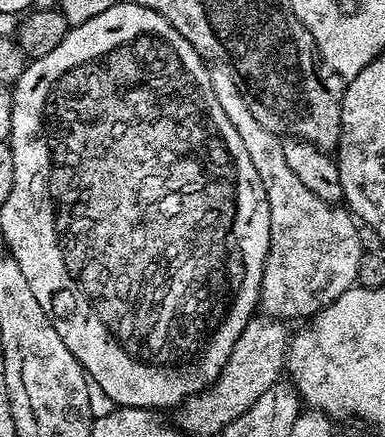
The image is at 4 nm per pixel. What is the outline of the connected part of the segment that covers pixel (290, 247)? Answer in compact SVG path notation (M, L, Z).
M221 65L210 67L212 89L216 89L216 101L220 101L220 109L232 121L232 129L240 133L240 141L244 141L244 149L248 149L248 157L252 157L252 165L256 165L256 173L260 173L260 181L264 185L264 193L270 210L270 248L266 264L262 270L262 297L260 307L269 318L279 321L302 319L323 311L340 293L357 284L356 268L360 265L363 249L358 236L359 224L353 214L345 206L331 205L320 201L314 193L301 183L300 177L288 169L288 161L284 161L283 140L272 134L256 117L252 117L252 109L248 109L248 101L240 93L238 80L234 74Z

